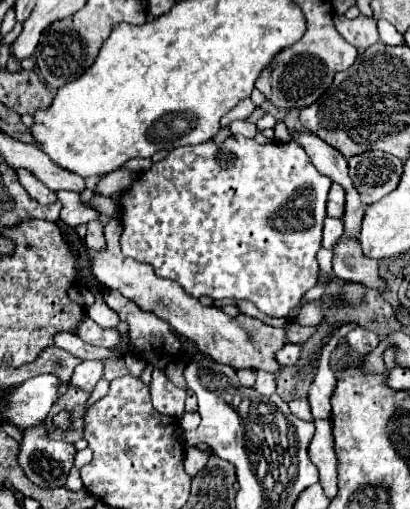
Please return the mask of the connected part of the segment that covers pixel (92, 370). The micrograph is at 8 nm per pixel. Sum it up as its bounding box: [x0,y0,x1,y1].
[70,360,104,390]

